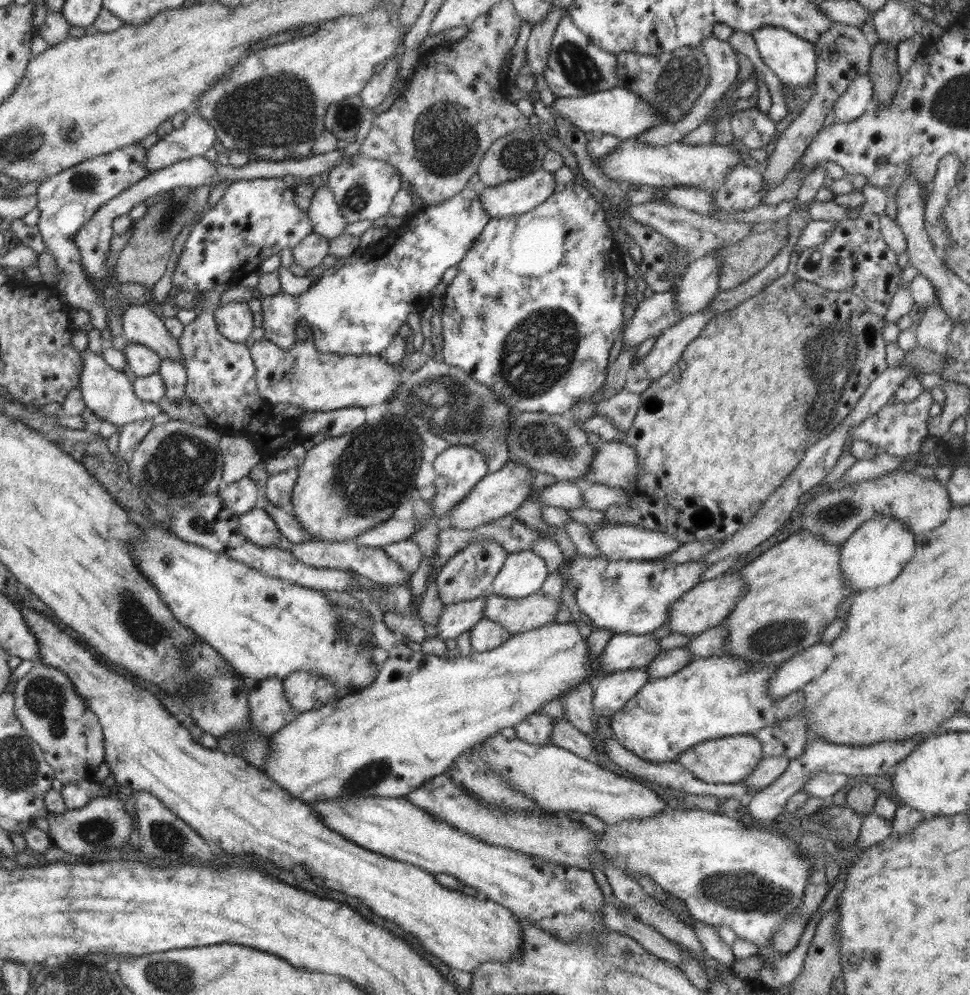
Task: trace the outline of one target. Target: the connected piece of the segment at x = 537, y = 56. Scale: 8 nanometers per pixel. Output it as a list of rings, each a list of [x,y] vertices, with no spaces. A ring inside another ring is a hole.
[[[552,6],[548,15],[540,23],[534,25],[531,30],[526,53],[528,53],[527,65],[530,66],[530,76],[534,79],[538,75],[542,75],[546,69],[556,26],[566,14],[567,10],[564,7]]]

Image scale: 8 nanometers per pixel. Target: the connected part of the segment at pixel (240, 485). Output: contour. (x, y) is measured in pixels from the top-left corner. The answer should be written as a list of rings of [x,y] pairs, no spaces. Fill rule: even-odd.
[[[244,477],[222,487],[217,495],[226,508],[232,509],[234,514],[240,516],[248,513],[256,505],[258,488],[256,488],[254,480]]]

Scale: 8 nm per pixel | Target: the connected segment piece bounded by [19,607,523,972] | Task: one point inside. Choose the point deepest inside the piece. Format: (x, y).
(237, 808)

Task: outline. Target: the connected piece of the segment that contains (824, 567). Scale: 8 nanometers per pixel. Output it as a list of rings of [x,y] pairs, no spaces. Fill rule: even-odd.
[[[799,530],[741,568],[747,590],[722,624],[729,634],[725,655],[778,667],[793,654],[821,642],[820,633],[838,619],[838,606],[850,596],[839,566],[841,545],[832,545],[808,530]]]

